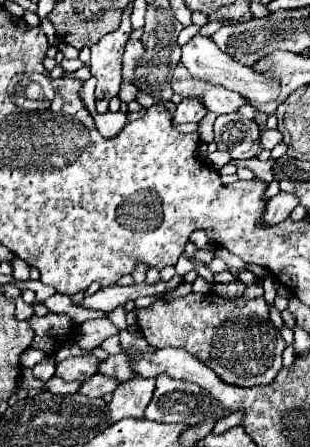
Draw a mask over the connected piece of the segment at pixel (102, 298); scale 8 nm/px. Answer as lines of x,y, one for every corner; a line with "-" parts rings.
174,276
170,282
158,282
154,286
150,284
132,284
132,286
102,286
96,294
92,296
84,296
82,302
78,302
80,308
88,308
88,310
102,310
102,312
112,312
116,306
126,304
128,300
136,300
140,296
156,296
160,292
172,290
182,282
180,276

